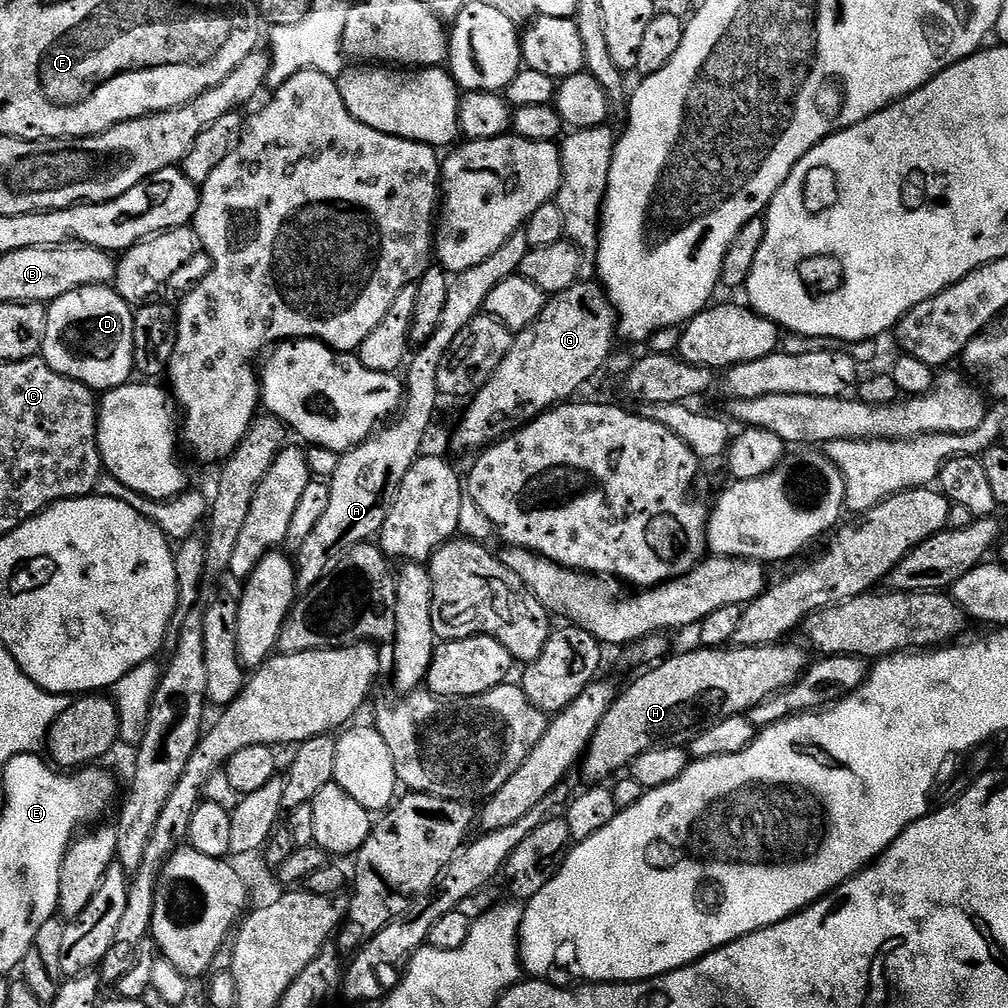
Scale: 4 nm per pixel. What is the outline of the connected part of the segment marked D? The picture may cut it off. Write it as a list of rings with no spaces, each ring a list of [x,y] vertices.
[[[99,284],[62,294],[47,305],[48,321],[42,358],[58,374],[74,378],[93,390],[107,390],[129,383],[134,369],[134,308],[117,294],[115,287]]]

